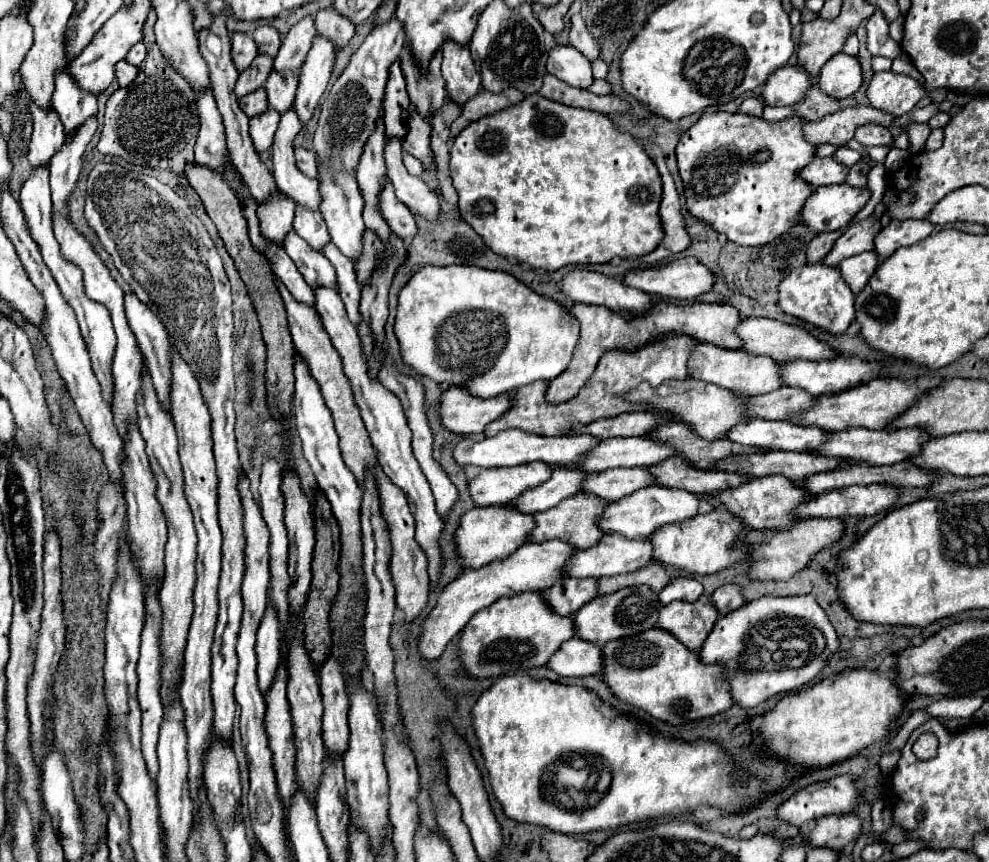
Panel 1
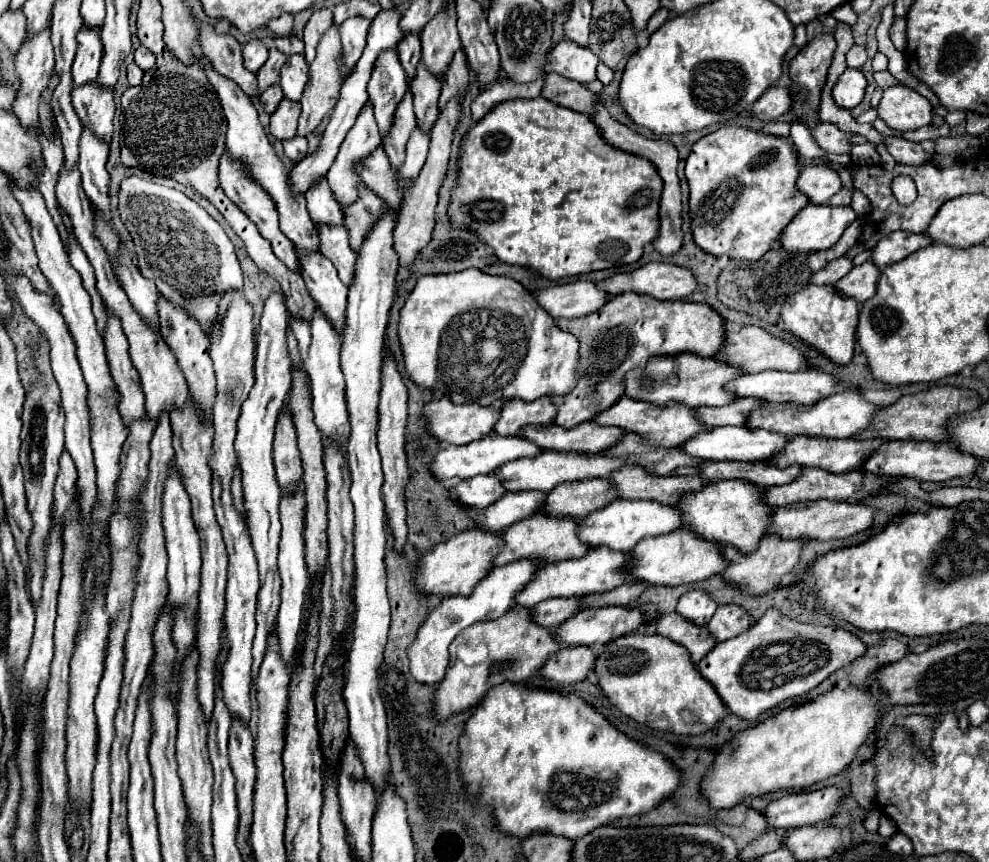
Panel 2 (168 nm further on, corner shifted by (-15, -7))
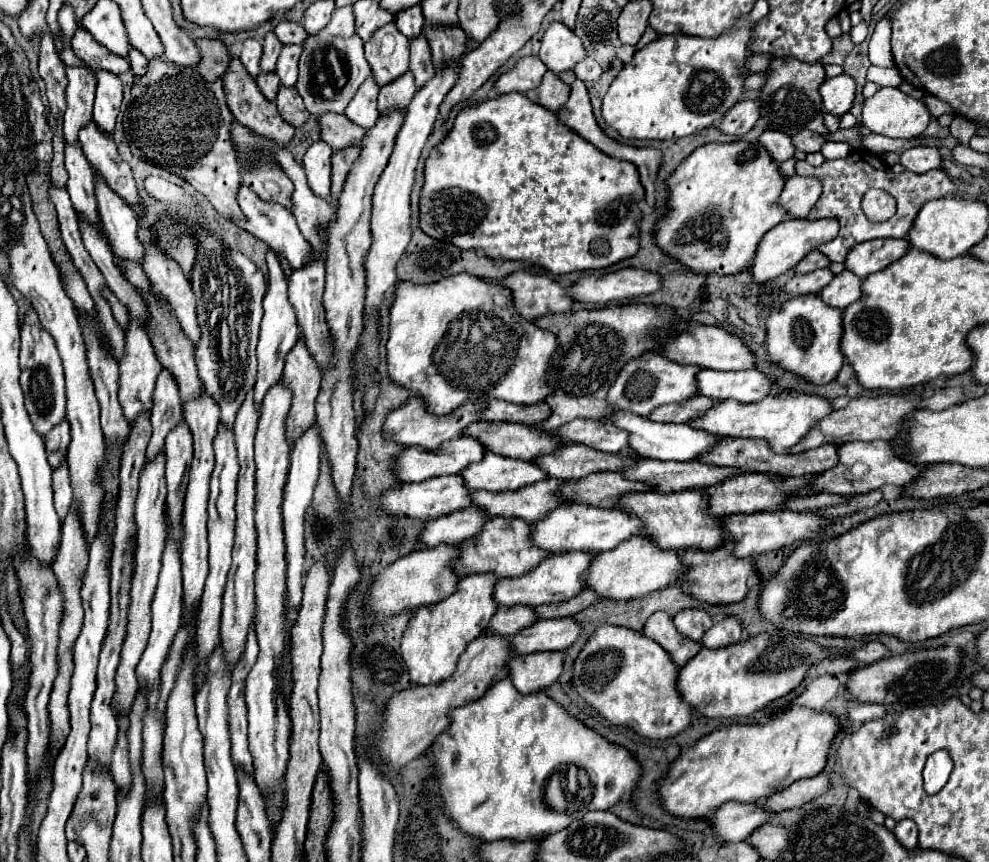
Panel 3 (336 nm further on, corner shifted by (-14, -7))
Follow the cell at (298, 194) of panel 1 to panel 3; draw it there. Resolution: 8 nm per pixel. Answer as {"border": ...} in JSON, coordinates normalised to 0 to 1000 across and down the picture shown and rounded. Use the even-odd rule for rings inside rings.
{"border":[[[351,6],[347,10],[339,10],[331,31],[327,31],[319,41],[310,41],[306,48],[306,61],[302,68],[302,94],[300,106],[304,108],[308,124],[314,133],[325,133],[331,129],[347,131],[349,124],[359,113],[363,99],[375,87],[375,78],[369,68],[367,48],[359,38],[359,15],[357,8]]]}

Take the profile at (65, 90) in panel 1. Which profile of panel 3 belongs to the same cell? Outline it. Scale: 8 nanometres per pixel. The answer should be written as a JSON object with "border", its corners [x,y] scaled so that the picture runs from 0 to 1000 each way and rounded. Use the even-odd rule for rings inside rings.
{"border":[[[98,208],[96,212],[96,226],[100,235],[102,263],[108,270],[114,296],[143,305],[145,284],[141,284],[141,280],[137,277],[139,270],[137,247],[126,238],[126,233],[116,229],[116,224],[112,224],[112,219],[102,208]]]}

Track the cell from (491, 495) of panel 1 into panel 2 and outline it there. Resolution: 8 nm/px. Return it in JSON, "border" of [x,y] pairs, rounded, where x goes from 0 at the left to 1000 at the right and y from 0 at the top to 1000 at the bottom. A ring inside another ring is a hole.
{"border":[[[502,549],[481,551],[457,565],[457,574],[465,584],[473,588],[483,588],[483,590],[491,590],[493,586],[499,586],[504,577],[510,577],[512,572],[514,570],[506,563],[506,553],[502,553]]]}

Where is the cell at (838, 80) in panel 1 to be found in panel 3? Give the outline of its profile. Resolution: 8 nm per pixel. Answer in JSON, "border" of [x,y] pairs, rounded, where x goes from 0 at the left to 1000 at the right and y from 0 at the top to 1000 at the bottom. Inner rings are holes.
{"border":[[[854,85],[834,92],[828,101],[828,110],[832,117],[832,129],[850,136],[860,126],[865,115],[865,94]]]}

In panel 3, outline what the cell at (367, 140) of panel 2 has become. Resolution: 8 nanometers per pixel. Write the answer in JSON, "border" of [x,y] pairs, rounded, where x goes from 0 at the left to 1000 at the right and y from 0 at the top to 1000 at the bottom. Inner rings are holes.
{"border":[[[371,89],[371,94],[367,94],[367,99],[361,103],[357,117],[349,126],[349,133],[363,147],[375,150],[375,145],[379,145],[379,140],[383,138],[381,108],[383,108],[383,101],[379,99],[379,89]]]}

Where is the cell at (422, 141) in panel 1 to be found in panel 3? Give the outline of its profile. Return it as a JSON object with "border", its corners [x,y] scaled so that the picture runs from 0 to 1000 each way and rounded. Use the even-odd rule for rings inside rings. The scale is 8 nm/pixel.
{"border":[[[428,41],[416,45],[416,73],[414,73],[414,80],[420,87],[420,99],[422,101],[426,101],[430,94],[434,94],[440,87],[434,50],[432,50],[432,45]]]}

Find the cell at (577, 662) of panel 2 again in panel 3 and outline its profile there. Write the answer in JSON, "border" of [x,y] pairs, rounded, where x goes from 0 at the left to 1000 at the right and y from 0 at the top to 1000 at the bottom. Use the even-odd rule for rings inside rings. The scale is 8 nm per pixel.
{"border":[[[551,755],[537,760],[521,760],[517,762],[517,771],[513,771],[513,781],[527,804],[539,804],[555,797],[569,778],[569,758],[567,755]]]}

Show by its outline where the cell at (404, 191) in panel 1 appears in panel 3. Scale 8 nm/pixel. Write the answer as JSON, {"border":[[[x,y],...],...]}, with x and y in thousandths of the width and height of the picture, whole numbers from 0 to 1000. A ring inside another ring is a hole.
{"border":[[[412,82],[410,89],[403,89],[403,94],[395,94],[395,99],[387,99],[383,106],[383,129],[389,131],[395,124],[403,124],[405,131],[412,131],[412,122],[416,119],[418,108],[422,106],[418,96],[418,85]]]}

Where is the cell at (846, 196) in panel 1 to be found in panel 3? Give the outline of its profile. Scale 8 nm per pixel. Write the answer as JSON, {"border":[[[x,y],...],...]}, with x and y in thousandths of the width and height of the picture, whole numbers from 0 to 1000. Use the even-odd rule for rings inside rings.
{"border":[[[796,254],[788,259],[771,280],[767,282],[767,289],[763,294],[763,303],[759,307],[759,319],[761,326],[767,326],[769,331],[792,319],[794,314],[802,312],[812,296],[816,296],[820,289],[826,289],[830,282],[840,280],[848,270],[848,259],[844,254],[826,254],[826,256],[816,256],[816,254]]]}

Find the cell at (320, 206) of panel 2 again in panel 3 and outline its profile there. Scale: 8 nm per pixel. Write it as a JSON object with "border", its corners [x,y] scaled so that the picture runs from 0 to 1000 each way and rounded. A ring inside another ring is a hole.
{"border":[[[319,164],[306,182],[310,210],[319,226],[331,231],[335,217],[335,171],[329,164]]]}

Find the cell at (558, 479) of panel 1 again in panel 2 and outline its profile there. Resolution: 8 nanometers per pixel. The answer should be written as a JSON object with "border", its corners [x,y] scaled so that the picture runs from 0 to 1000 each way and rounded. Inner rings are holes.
{"border":[[[512,572],[506,581],[489,590],[489,602],[483,609],[497,616],[510,616],[514,609],[548,593],[550,577],[554,577],[554,572]]]}

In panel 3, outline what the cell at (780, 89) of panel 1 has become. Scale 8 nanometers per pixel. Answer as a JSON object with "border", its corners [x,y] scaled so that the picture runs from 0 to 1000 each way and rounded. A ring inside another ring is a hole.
{"border":[[[747,117],[737,126],[737,131],[723,145],[733,157],[753,157],[761,150],[767,138],[767,119],[765,117]]]}

